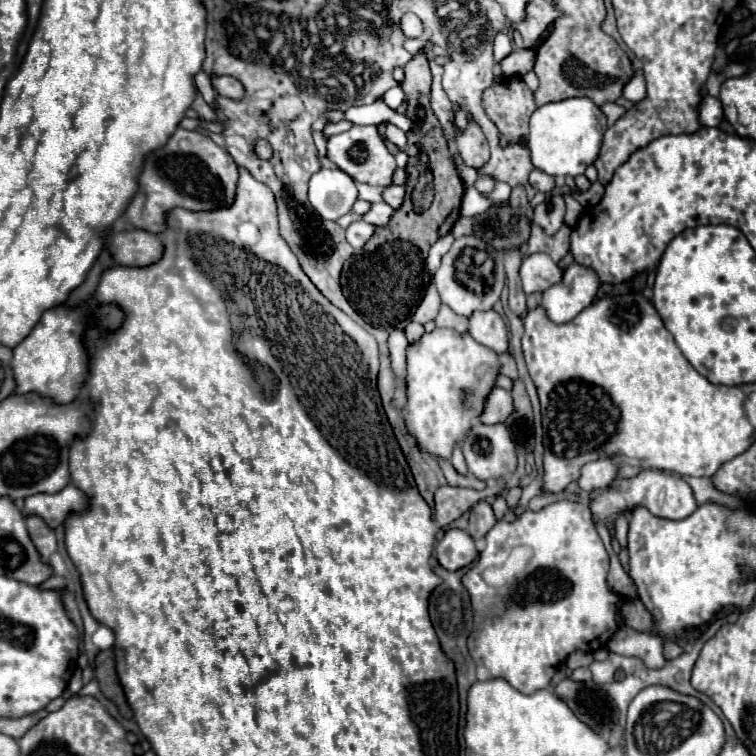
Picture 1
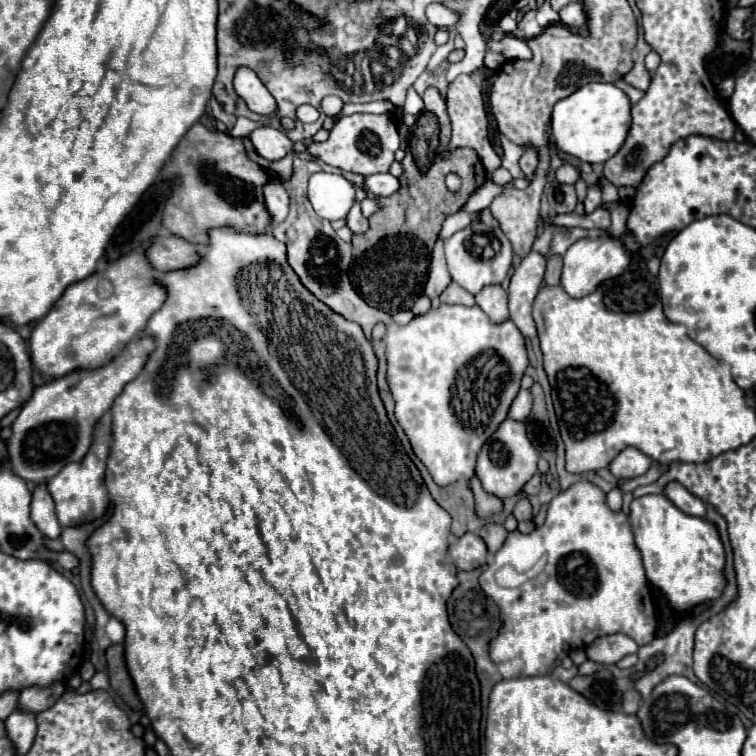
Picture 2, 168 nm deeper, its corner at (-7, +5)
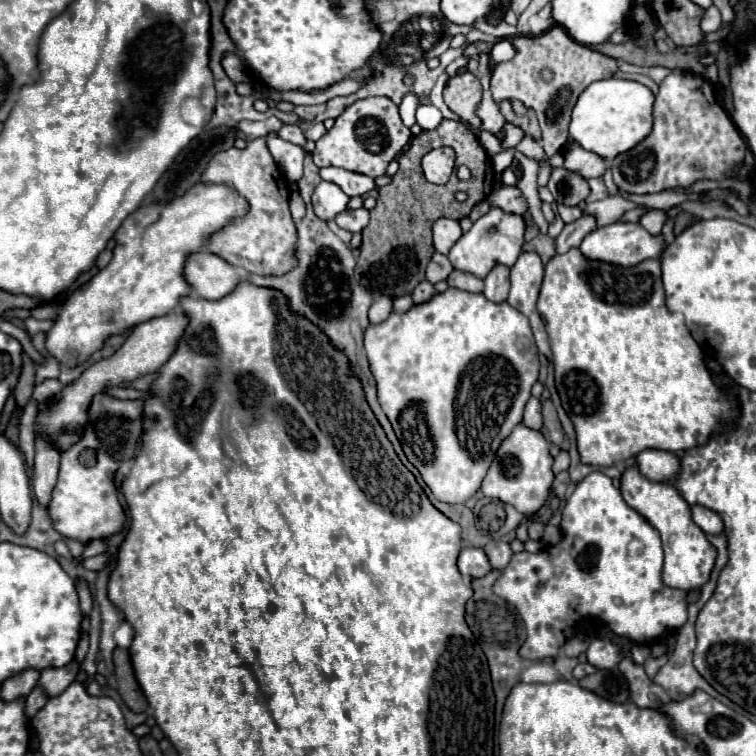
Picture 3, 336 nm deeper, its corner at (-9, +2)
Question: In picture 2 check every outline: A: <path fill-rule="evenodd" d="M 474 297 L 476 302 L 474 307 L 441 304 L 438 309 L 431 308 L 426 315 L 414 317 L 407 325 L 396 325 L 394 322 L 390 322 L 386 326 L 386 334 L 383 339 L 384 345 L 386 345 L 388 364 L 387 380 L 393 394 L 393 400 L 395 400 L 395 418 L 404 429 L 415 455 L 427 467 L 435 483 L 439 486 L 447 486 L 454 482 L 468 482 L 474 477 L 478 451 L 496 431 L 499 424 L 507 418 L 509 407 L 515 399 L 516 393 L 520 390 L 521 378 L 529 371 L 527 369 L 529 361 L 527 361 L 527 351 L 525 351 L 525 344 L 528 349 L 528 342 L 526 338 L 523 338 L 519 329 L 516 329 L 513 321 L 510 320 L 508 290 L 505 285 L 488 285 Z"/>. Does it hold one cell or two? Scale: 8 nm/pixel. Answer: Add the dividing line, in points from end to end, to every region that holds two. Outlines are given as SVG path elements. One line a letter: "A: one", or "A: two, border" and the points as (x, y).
A: two, border (476, 303), (492, 323), (501, 323), (509, 320)

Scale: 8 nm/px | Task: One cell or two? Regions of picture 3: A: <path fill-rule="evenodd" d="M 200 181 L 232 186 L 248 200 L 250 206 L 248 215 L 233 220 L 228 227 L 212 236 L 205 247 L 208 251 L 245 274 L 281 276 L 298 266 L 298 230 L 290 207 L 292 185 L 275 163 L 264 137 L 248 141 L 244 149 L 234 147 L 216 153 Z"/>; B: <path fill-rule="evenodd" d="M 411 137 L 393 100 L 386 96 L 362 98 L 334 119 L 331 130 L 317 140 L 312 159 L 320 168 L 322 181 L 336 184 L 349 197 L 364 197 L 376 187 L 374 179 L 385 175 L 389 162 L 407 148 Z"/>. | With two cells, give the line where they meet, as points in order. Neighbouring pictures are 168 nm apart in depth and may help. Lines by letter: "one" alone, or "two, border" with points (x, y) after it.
A: one
B: two, border (320, 168), (334, 165), (350, 171), (364, 173), (373, 179)

